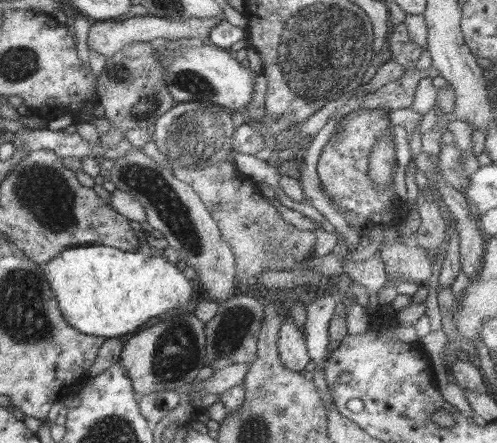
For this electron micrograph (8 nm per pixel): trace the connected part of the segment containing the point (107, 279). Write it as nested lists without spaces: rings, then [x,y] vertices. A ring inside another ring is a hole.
[[[103,245],[67,247],[59,256],[46,262],[43,269],[67,322],[83,334],[99,338],[131,336],[139,332],[143,322],[147,324],[157,316],[165,316],[165,312],[173,314],[177,312],[177,308],[183,306],[189,310],[187,304],[191,304],[195,296],[195,284],[189,278],[185,278],[185,274],[176,264],[141,250],[124,251]]]

